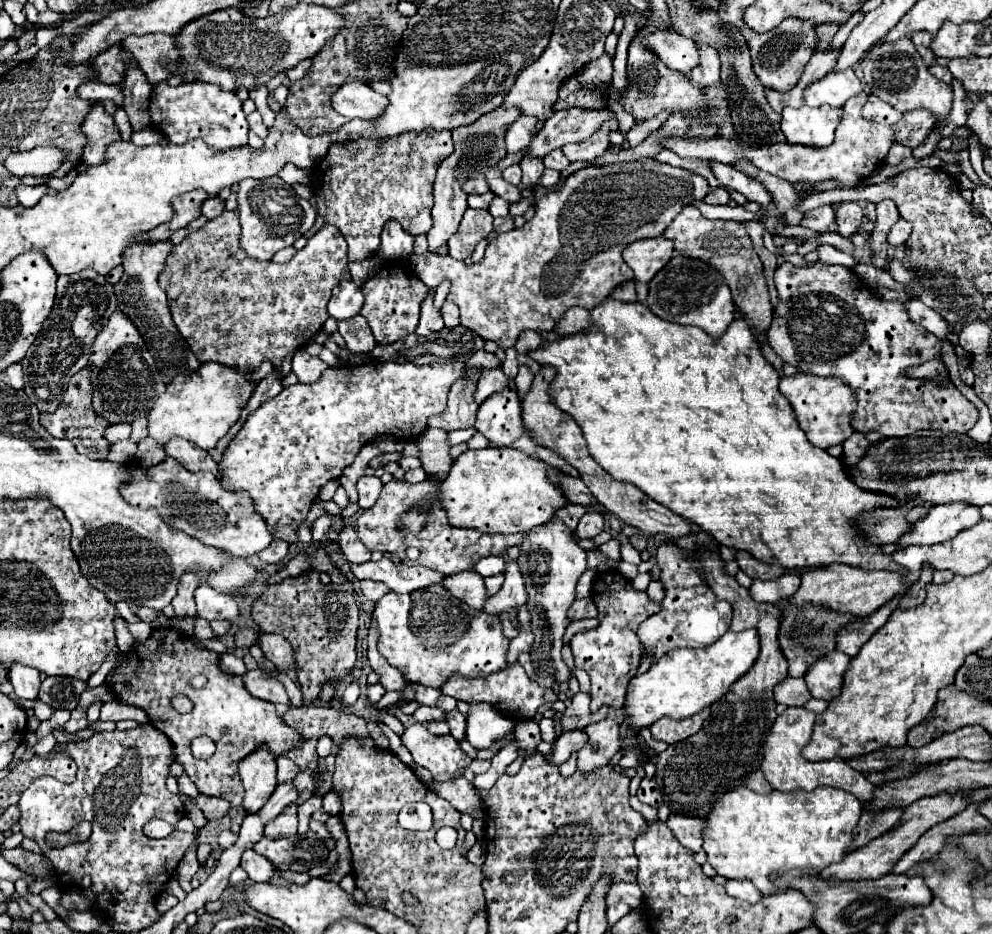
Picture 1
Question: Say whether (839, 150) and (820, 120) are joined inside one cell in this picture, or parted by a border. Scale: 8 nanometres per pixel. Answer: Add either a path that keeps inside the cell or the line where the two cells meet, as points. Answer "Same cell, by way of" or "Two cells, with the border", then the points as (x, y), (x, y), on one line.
Two cells, with the border (786, 141), (789, 144), (809, 147), (814, 151), (831, 146), (834, 142), (837, 126), (842, 118), (842, 108)

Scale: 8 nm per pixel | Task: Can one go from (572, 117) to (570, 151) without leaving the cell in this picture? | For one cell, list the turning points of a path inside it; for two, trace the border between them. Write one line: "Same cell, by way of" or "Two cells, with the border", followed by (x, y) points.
Two cells, with the border (561, 149), (565, 147), (565, 144), (582, 142), (590, 138), (598, 130), (598, 127), (603, 125), (603, 122), (615, 116)

